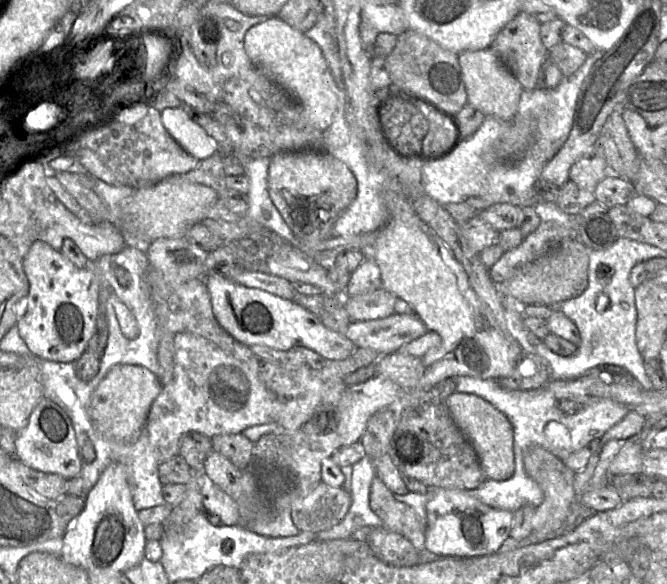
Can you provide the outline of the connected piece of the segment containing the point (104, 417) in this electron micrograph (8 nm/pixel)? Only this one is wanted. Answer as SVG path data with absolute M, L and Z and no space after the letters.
M132 364L112 366L90 397L88 415L93 428L108 440L124 444L133 442L146 421L160 389L159 379L143 366Z

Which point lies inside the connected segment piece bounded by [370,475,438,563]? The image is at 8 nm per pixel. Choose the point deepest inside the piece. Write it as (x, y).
(406, 515)

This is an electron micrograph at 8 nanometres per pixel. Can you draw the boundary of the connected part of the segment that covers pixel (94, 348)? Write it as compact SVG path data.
M100 307L96 320L96 331L87 344L86 349L74 362L76 374L83 381L89 381L96 376L99 371L100 359L103 354L108 338L108 324L104 310Z

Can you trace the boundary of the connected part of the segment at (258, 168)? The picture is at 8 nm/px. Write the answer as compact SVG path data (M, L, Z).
M258 158L246 163L245 174L249 180L247 216L288 239L298 247L296 236L273 204L268 190L271 159Z

